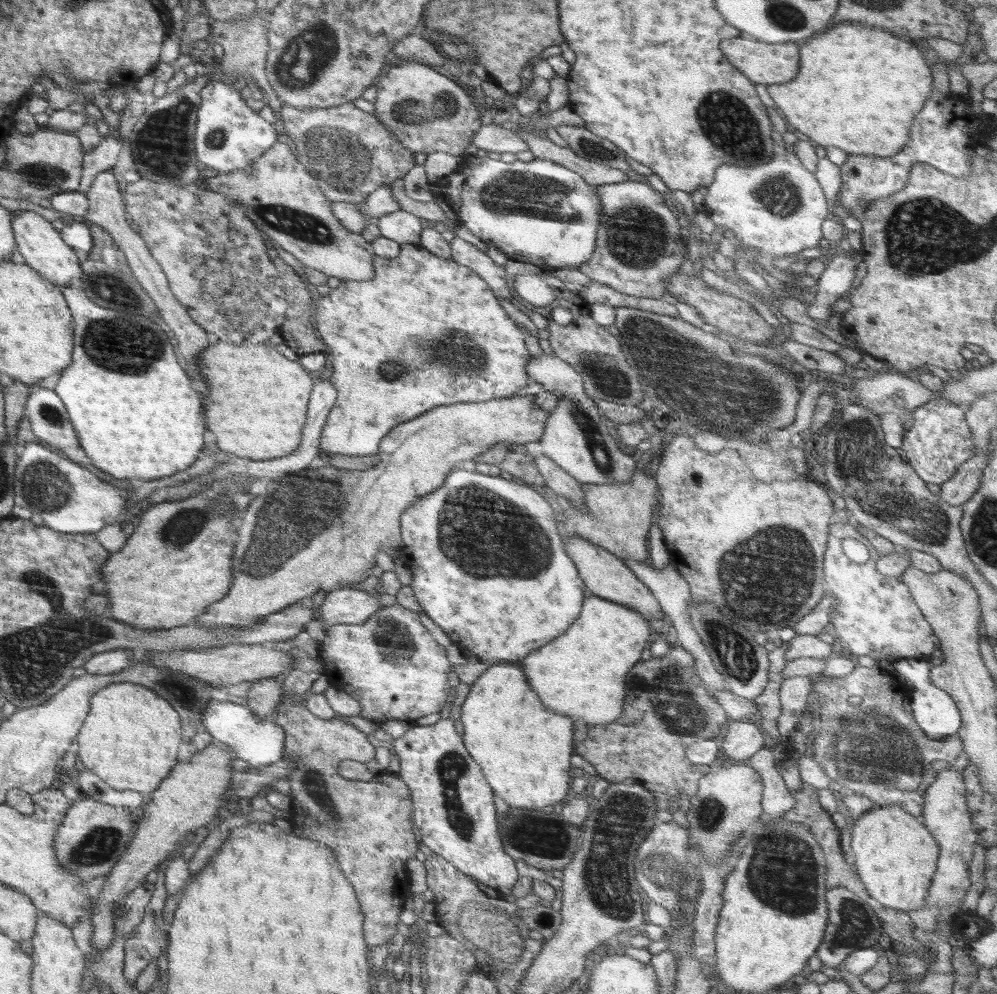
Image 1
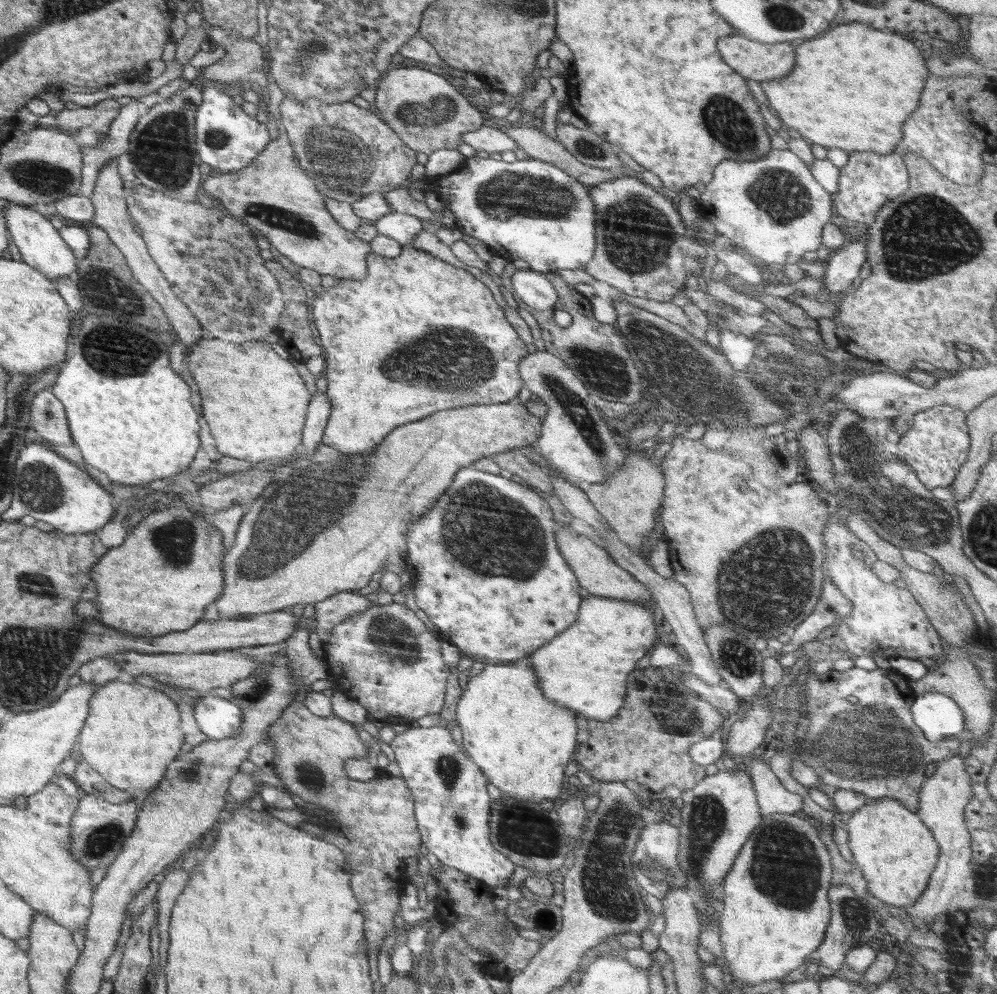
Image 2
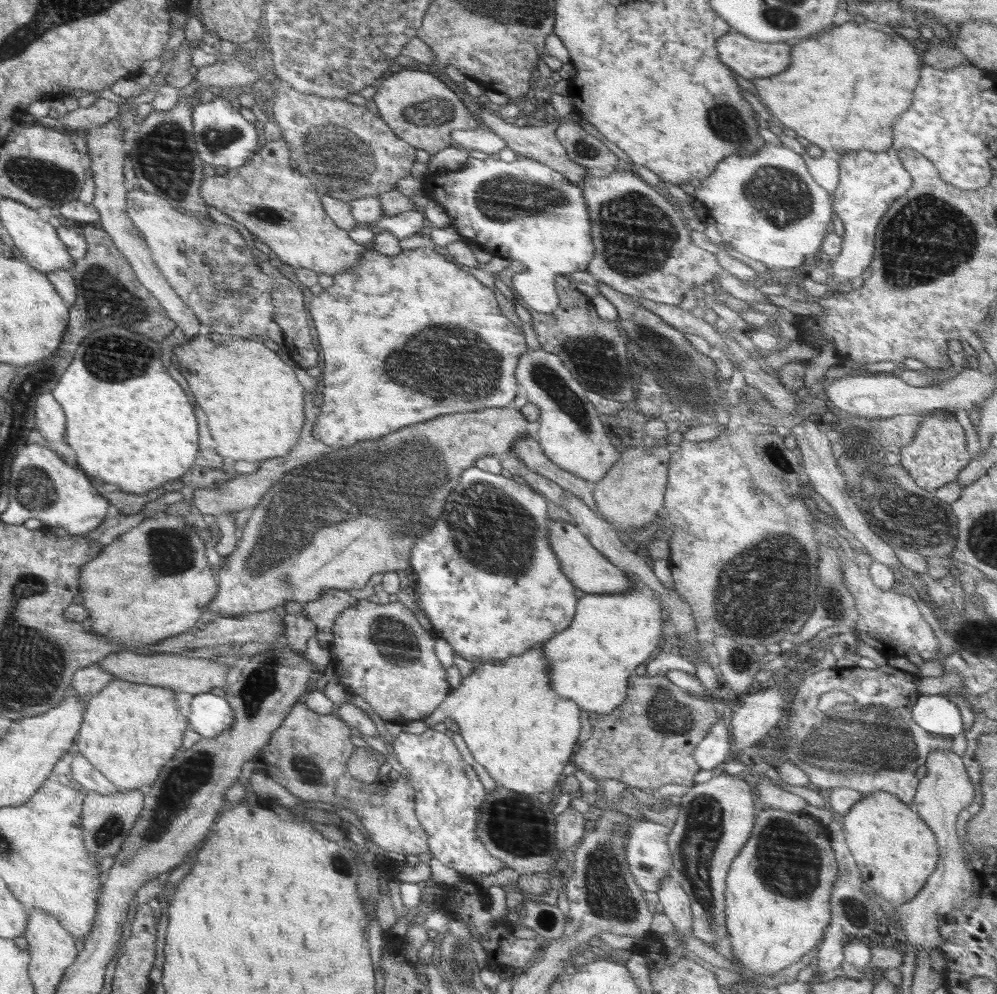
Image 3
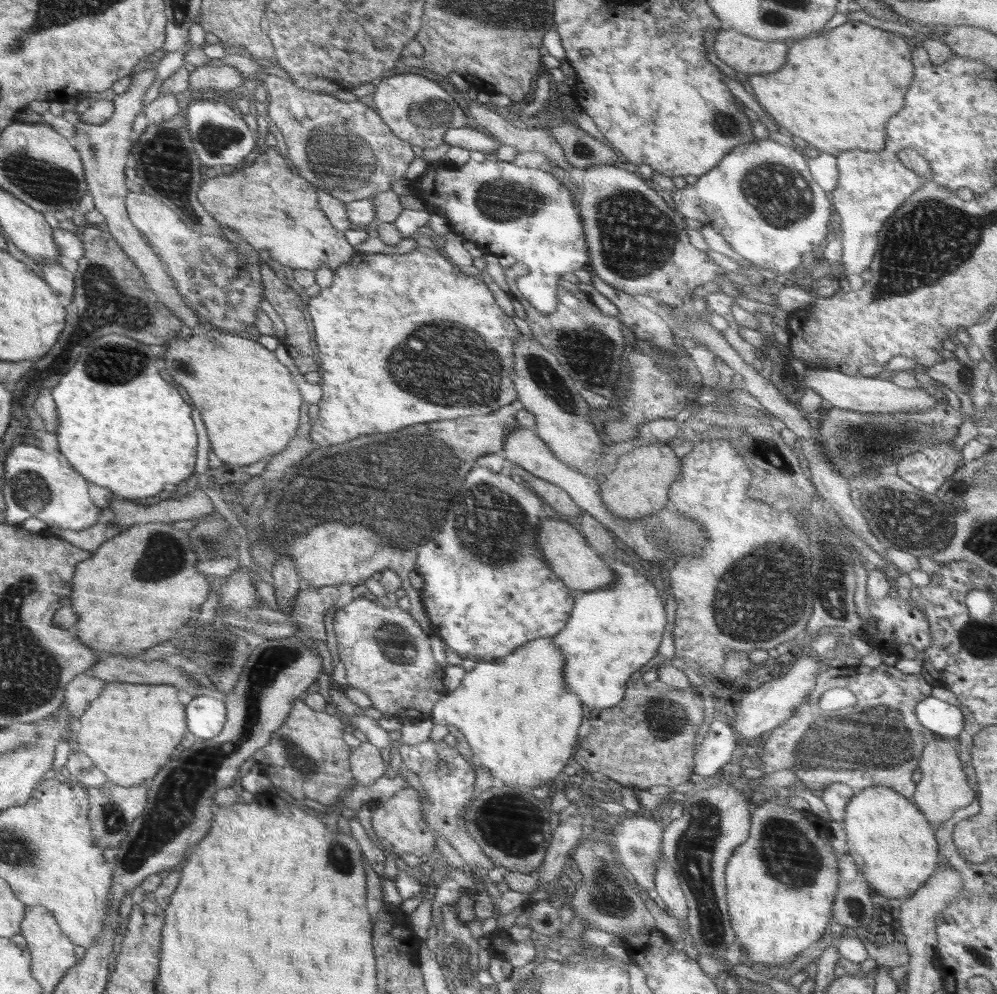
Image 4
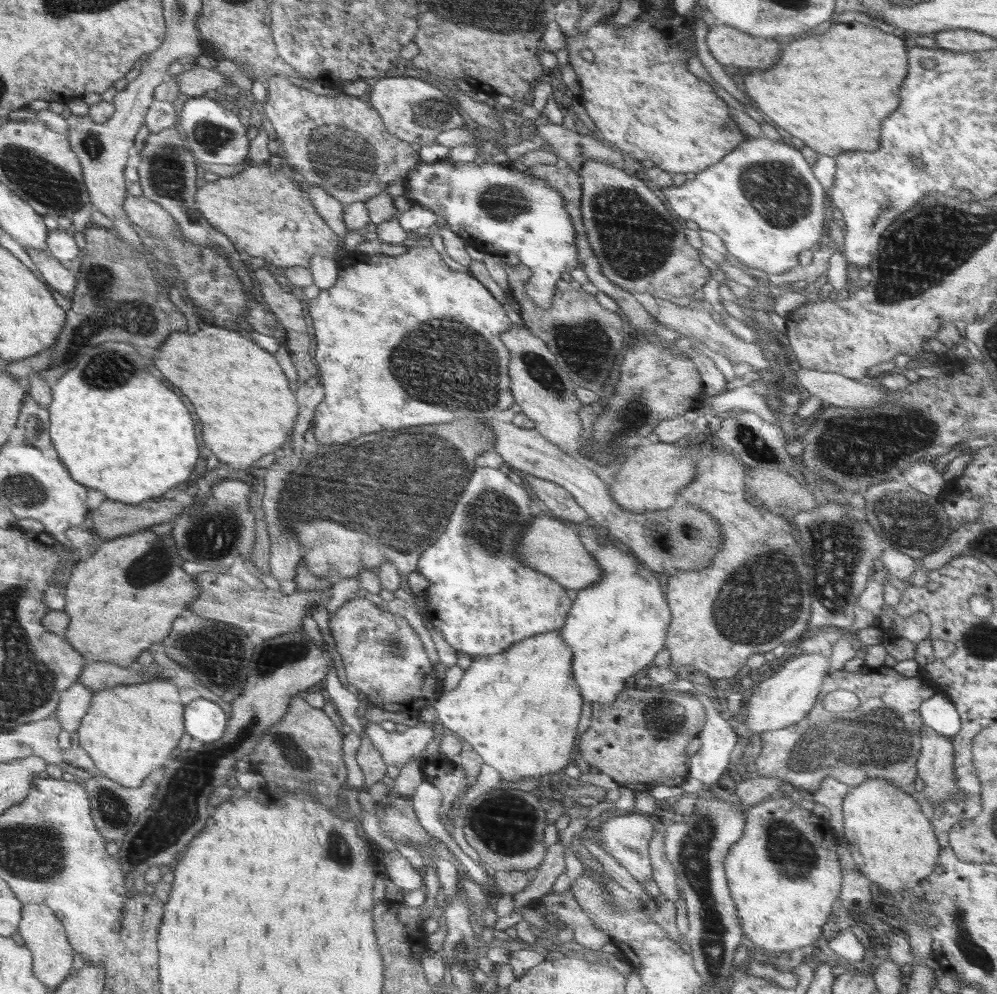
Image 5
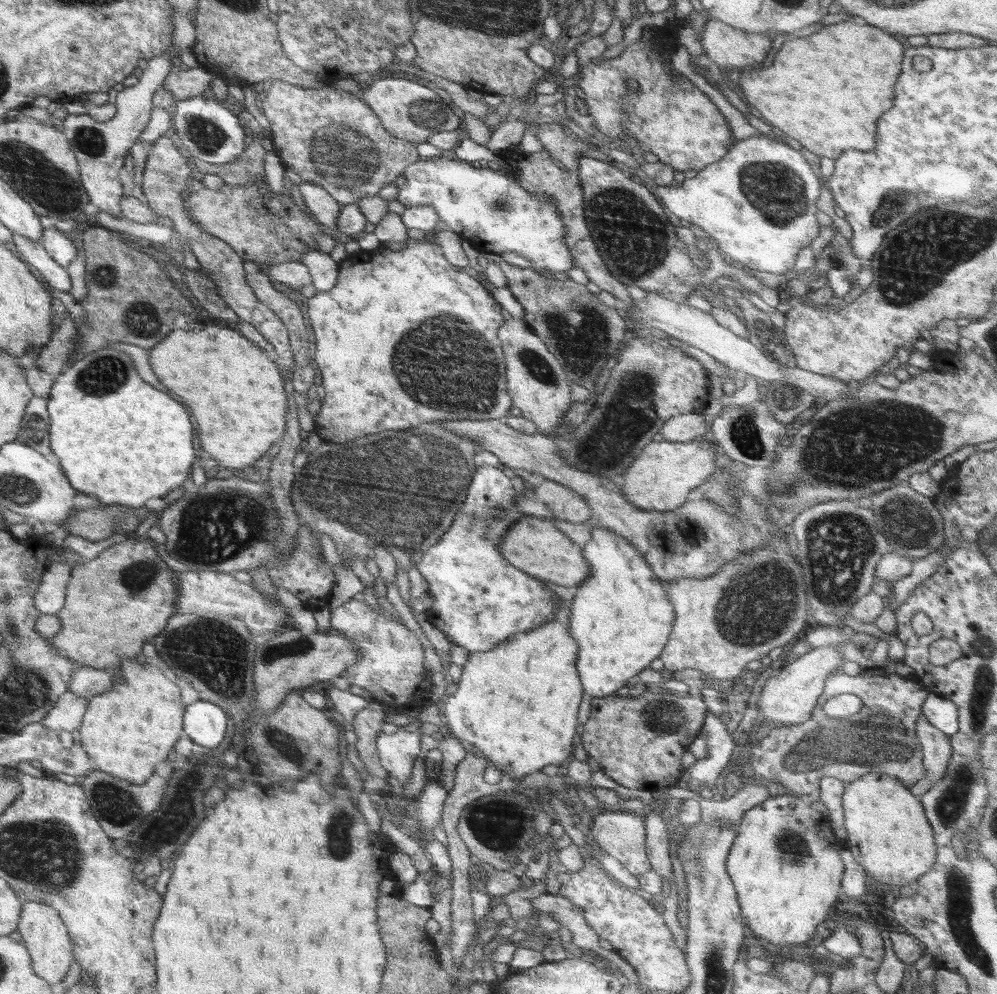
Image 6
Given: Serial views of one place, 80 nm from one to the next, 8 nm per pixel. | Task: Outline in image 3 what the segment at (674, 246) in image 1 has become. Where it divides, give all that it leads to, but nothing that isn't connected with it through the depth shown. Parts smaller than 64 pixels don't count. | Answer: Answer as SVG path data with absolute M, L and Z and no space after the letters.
M614 168L615 171L609 172L607 175L586 175L583 178L584 190L583 197L587 204L589 219L590 219L590 237L592 237L592 243L594 244L594 256L589 262L587 271L597 279L598 282L604 283L604 285L610 286L617 291L623 292L628 296L638 299L639 297L652 300L656 303L668 304L677 306L682 301L682 297L686 292L690 292L694 287L708 287L712 279L720 277L725 273L722 266L718 265L715 254L711 254L706 250L702 250L695 246L690 239L690 227L687 225L687 218L683 213L678 213L674 210L674 206L670 202L662 197L656 190L646 183L638 174L634 174L631 171L624 171L623 169Z

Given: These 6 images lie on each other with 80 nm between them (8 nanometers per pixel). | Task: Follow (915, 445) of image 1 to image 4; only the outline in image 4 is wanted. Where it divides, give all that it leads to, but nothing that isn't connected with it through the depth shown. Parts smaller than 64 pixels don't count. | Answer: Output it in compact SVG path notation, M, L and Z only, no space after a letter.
M953 440L935 442L903 456L897 462L897 475L922 491L935 494L958 470L956 464L962 460L962 452L956 453L952 444Z

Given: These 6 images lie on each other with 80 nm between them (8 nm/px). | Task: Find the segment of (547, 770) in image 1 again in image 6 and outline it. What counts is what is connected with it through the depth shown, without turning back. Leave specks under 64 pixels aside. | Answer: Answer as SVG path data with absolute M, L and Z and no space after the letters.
M567 603L566 606L562 605L559 609L556 609L553 619L546 624L541 624L530 631L509 636L504 642L487 651L469 653L466 664L463 664L458 690L448 696L448 699L442 706L442 711L440 711L443 718L443 726L449 734L464 741L468 747L472 747L479 755L488 758L488 760L490 759L496 768L503 772L504 776L512 780L523 780L526 775L541 771L548 764L564 767L572 758L579 735L578 708L580 708L580 700L584 696L584 690L582 690L582 683L578 680L578 672L576 672L576 658L578 658L579 652L578 643L576 639L573 639L570 632L569 620L571 616L570 603Z

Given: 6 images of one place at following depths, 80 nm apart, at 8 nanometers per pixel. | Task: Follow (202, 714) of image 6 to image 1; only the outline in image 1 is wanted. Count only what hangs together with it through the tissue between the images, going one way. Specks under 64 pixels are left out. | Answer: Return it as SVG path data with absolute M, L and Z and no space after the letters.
M212 701L211 706L208 706L206 710L205 719L203 720L206 733L212 736L216 743L223 745L229 749L229 752L238 759L242 759L249 763L250 767L262 767L279 762L284 756L284 729L276 725L273 718L258 719L256 715L246 706L233 703L230 701L217 702Z

